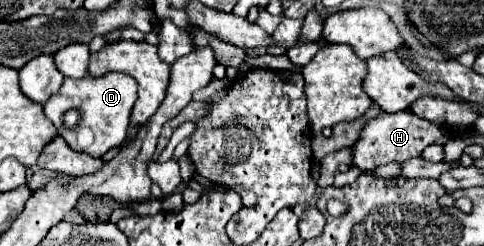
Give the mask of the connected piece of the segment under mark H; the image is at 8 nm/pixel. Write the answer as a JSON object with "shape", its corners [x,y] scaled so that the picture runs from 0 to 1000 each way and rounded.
{"shape":[[[820,455],[820,463],[787,463],[779,488],[754,504],[742,577],[729,593],[729,667],[742,691],[771,691],[779,675],[804,659],[837,659],[845,642],[862,642],[882,593],[890,585],[919,585],[928,545],[919,520],[903,520],[903,504],[886,488],[866,488],[849,455]]]}

